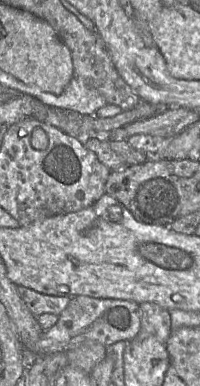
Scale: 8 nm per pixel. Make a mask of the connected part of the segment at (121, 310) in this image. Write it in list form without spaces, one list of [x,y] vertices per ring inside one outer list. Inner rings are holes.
[[[87,296],[70,298],[67,307],[58,316],[57,323],[44,331],[37,343],[38,355],[73,349],[85,341],[97,341],[110,346],[118,341],[130,341],[141,330],[139,304],[128,300],[99,299]]]

